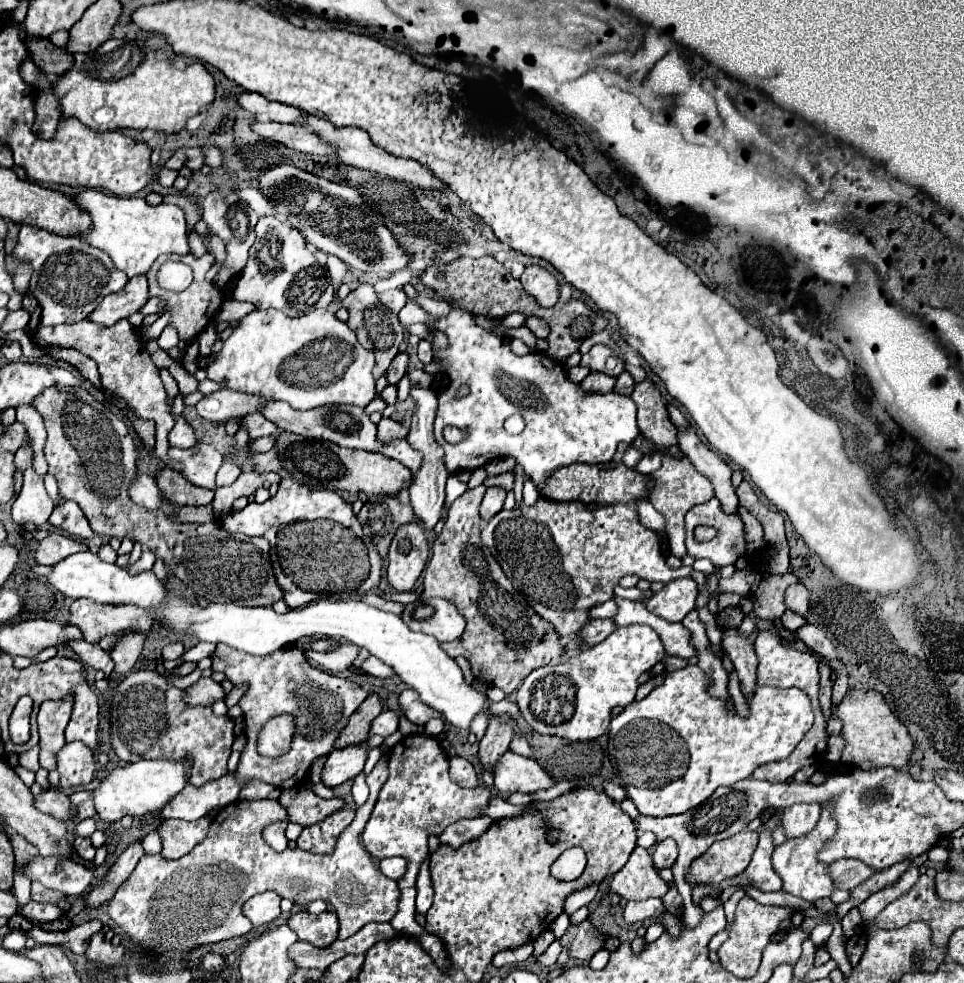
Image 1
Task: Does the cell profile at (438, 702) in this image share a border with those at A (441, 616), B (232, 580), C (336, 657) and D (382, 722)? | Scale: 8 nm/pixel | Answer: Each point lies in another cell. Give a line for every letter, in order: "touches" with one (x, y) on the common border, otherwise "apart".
A: touches (419, 631)
B: touches (240, 604)
C: touches (350, 642)
D: apart

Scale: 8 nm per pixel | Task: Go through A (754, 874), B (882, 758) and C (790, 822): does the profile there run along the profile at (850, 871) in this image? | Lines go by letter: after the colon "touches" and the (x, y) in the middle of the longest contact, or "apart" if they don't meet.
A: apart
B: apart
C: apart

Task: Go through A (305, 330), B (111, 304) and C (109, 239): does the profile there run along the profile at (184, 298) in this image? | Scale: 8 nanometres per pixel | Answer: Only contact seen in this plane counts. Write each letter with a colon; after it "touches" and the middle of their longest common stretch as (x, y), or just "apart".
A: apart
B: touches (148, 285)
C: touches (151, 266)

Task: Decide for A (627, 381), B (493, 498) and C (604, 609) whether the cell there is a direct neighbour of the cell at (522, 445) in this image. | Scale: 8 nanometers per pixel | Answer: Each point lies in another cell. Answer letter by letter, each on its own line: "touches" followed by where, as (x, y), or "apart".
A: touches (621, 393)
B: apart
C: apart

